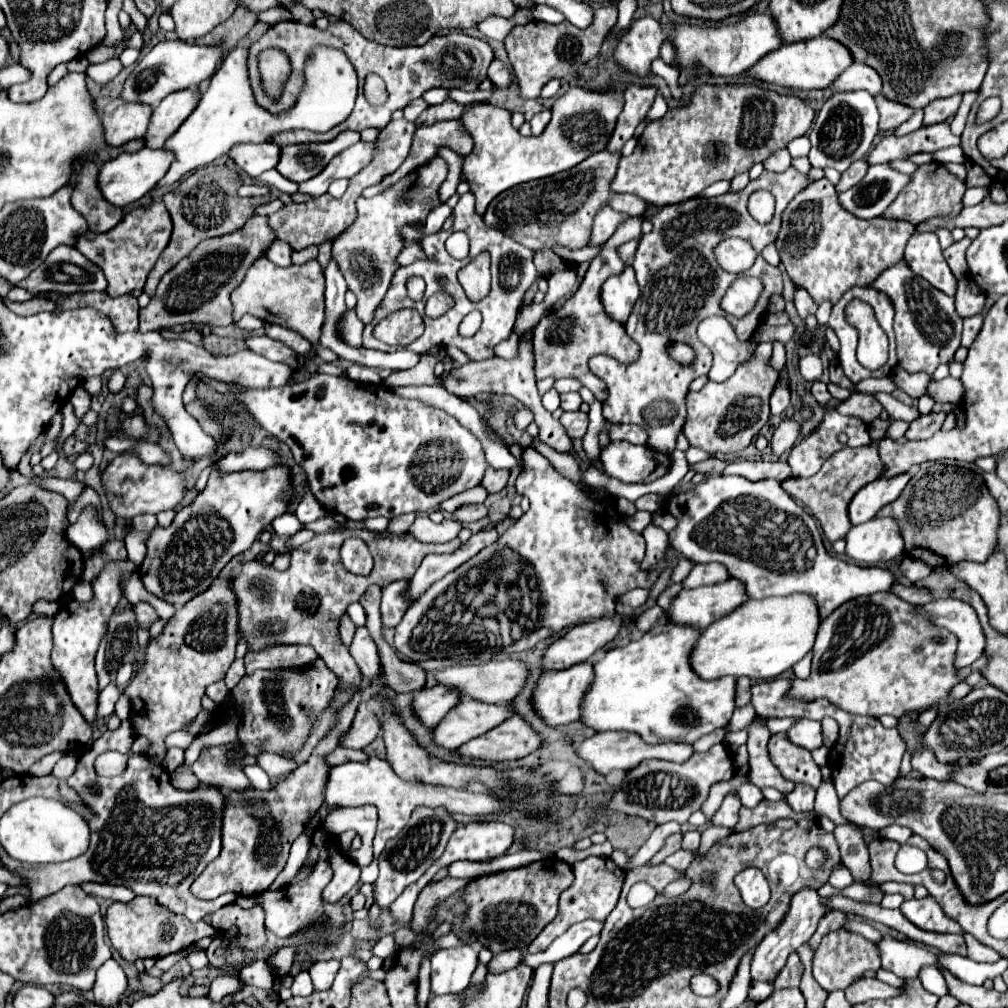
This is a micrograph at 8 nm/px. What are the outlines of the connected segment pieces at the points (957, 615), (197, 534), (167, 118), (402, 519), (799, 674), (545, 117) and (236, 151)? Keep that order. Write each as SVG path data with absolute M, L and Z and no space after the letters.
M956 598L936 600L930 604L924 604L922 612L942 628L948 628L958 636L958 656L956 666L964 668L976 662L984 654L986 646L986 634L982 632L980 620L970 604Z
M274 466L268 470L250 470L250 472L233 472L227 475L217 475L211 472L205 489L198 494L198 498L183 507L176 514L176 538L150 538L148 540L148 554L144 558L144 566L140 566L138 574L148 592L156 594L158 598L172 602L172 604L186 604L196 594L204 592L210 582L214 582L220 570L240 552L248 550L258 534L270 526L270 522L282 516L290 504L286 504L286 492L294 492L292 472L288 466Z
M182 90L166 96L162 104L154 108L150 118L150 126L146 132L146 146L148 148L162 148L166 140L182 126L182 122L194 112L198 104L200 92L198 90Z
M402 514L402 516L398 516L398 518L392 518L386 532L392 532L392 534L404 534L404 532L408 532L408 528L412 526L414 518L416 518L416 514Z
M810 652L808 656L804 656L804 658L794 666L794 674L796 674L796 678L800 678L800 680L810 678L810 658L812 658L812 652Z
M542 110L542 112L534 114L534 116L532 116L532 120L530 120L532 134L540 134L540 132L546 128L546 124L548 124L548 122L550 122L550 110Z
M274 142L264 144L238 144L228 154L244 172L248 172L252 178L260 176L266 170L276 168L280 146Z

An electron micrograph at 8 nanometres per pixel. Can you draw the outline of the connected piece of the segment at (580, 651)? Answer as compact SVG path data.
M614 614L612 618L598 618L570 628L544 652L542 668L562 670L586 662L596 650L610 644L618 636L622 626L622 616Z

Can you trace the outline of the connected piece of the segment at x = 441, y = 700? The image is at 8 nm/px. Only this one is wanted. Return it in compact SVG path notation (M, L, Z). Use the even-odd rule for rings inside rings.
M442 684L424 688L414 694L414 710L420 716L422 724L426 724L428 728L434 728L434 724L438 724L438 720L442 720L442 716L450 712L450 708L454 708L454 704L458 702L458 692Z

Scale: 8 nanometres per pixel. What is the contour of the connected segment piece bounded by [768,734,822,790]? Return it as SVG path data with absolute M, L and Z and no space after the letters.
M774 734L770 738L768 752L774 766L782 772L784 778L792 780L794 784L810 784L814 790L820 786L820 768L812 760L810 752L788 742L784 734Z

